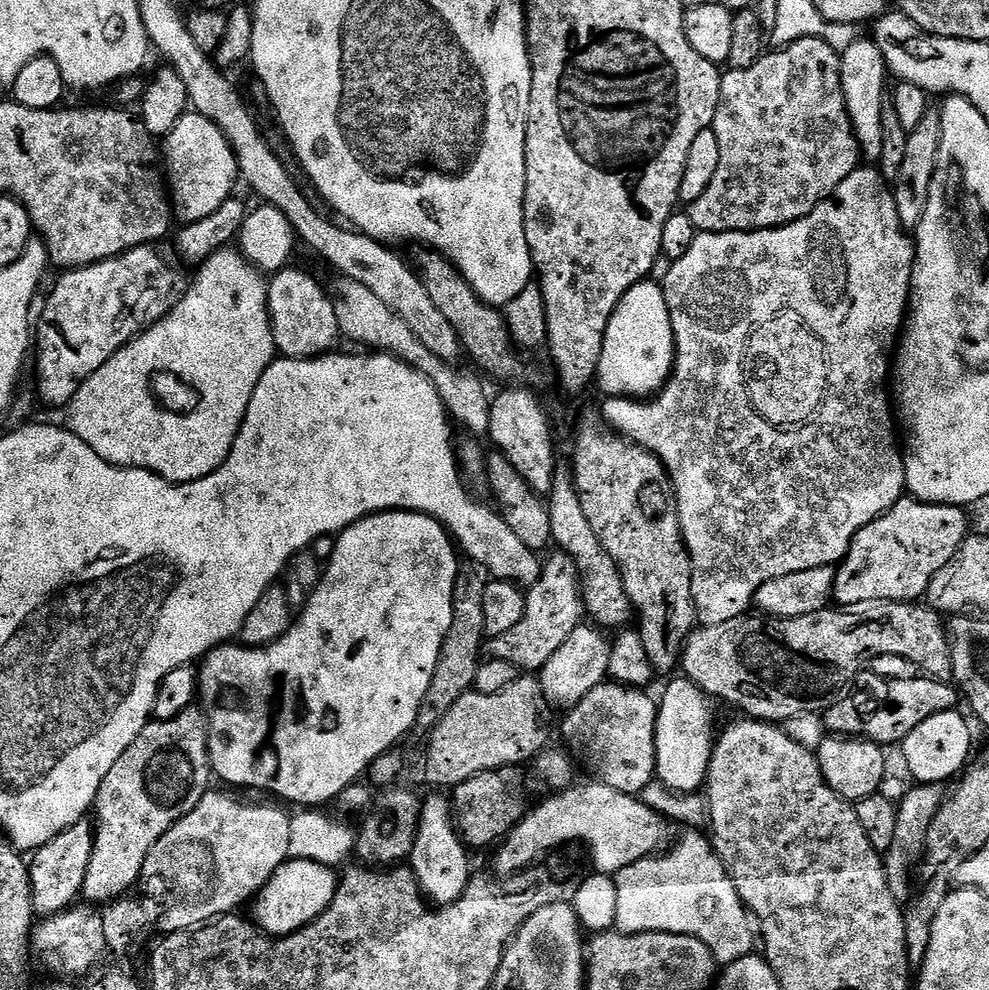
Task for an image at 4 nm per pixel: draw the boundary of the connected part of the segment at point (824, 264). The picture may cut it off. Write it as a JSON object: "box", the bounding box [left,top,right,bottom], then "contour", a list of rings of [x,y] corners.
{"box":[602,166,916,626],"contour":[[[861,166],[834,190],[834,194],[823,200],[818,207],[808,216],[784,224],[780,228],[763,228],[757,232],[702,232],[696,235],[690,250],[677,260],[672,261],[672,268],[666,274],[662,282],[666,306],[670,310],[670,318],[674,326],[674,342],[676,343],[676,361],[672,364],[672,374],[668,377],[668,383],[651,398],[629,398],[626,396],[614,396],[605,399],[602,419],[613,432],[631,440],[632,443],[650,450],[664,463],[664,469],[672,480],[672,489],[676,491],[676,509],[680,519],[680,533],[684,536],[684,545],[688,547],[688,556],[692,560],[692,597],[696,603],[696,614],[699,623],[704,626],[730,622],[734,618],[745,615],[753,607],[758,586],[770,582],[774,578],[782,578],[782,574],[794,574],[798,570],[810,570],[814,566],[836,566],[848,553],[848,547],[852,540],[870,521],[883,516],[890,507],[890,502],[901,499],[904,482],[904,458],[902,444],[896,441],[898,428],[894,423],[894,404],[890,399],[890,361],[894,356],[894,349],[898,344],[898,337],[906,323],[906,313],[910,307],[910,293],[912,290],[912,267],[916,261],[916,245],[913,237],[900,224],[898,218],[898,206],[892,197],[892,188],[889,181],[880,175],[872,166]]]}

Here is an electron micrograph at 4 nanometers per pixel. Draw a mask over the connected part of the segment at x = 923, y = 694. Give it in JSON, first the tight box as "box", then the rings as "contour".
{"box":[822,674,958,746],"contour":[[[916,674],[913,680],[868,680],[853,696],[846,696],[828,705],[822,716],[825,729],[837,736],[855,736],[872,740],[881,746],[899,745],[914,729],[922,726],[926,718],[934,718],[934,714],[953,711],[957,707],[956,696],[958,700],[957,689],[951,683],[933,680],[923,674]]]}

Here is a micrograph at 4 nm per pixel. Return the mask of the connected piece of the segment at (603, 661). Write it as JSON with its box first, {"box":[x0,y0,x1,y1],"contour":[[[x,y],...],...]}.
{"box":[538,622,612,710],"contour":[[[588,622],[580,623],[574,634],[562,642],[562,647],[556,651],[554,658],[550,658],[550,662],[546,662],[546,666],[540,669],[538,679],[544,686],[544,699],[551,707],[553,704],[556,708],[571,710],[579,700],[586,698],[586,694],[590,694],[590,690],[609,679],[608,663],[612,645],[609,637],[603,635],[607,636],[599,627]]]}

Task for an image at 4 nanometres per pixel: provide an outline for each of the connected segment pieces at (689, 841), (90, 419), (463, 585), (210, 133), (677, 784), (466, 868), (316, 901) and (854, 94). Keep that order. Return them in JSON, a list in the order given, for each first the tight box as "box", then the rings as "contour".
[{"box":[615,830,758,966],"contour":[[[700,830],[681,832],[680,841],[678,836],[670,850],[659,858],[648,856],[616,873],[618,914],[615,931],[627,936],[643,932],[693,936],[706,942],[720,966],[753,955],[755,948],[752,947],[758,944],[753,917],[744,907],[723,862],[712,851],[711,839]]]},{"box":[66,247,278,484],"contour":[[[235,247],[223,248],[221,252],[215,252],[208,257],[203,264],[199,265],[196,277],[191,277],[187,285],[185,294],[181,300],[151,328],[141,331],[135,340],[130,341],[124,348],[119,348],[113,356],[108,359],[106,366],[102,366],[74,394],[74,398],[66,406],[68,412],[67,427],[98,454],[106,462],[116,465],[117,468],[144,468],[148,472],[154,472],[163,480],[168,480],[171,484],[189,484],[195,480],[206,478],[214,474],[224,465],[230,450],[234,446],[234,438],[240,433],[242,422],[246,418],[246,410],[250,406],[250,398],[254,398],[254,390],[262,378],[265,370],[271,366],[273,360],[277,359],[278,353],[274,334],[272,333],[272,321],[268,316],[268,286],[269,281],[265,273],[244,256]]]},{"box":[416,559,489,730],"contour":[[[469,559],[461,563],[454,582],[450,630],[446,630],[446,638],[438,654],[438,666],[434,670],[434,678],[430,678],[430,690],[426,690],[426,698],[422,702],[416,719],[421,729],[423,727],[425,730],[435,728],[439,720],[450,710],[450,706],[454,706],[454,702],[462,698],[462,694],[473,691],[476,675],[482,663],[480,651],[483,653],[486,648],[482,602],[489,579],[488,572],[482,565],[475,564]]]},{"box":[162,110,240,224],"contour":[[[189,110],[184,113],[182,119],[180,119],[177,124],[174,126],[174,130],[168,133],[167,136],[163,137],[162,140],[162,164],[166,169],[166,184],[170,189],[170,199],[172,201],[172,210],[177,221],[183,222],[184,224],[193,224],[194,222],[198,222],[198,218],[207,218],[209,214],[214,214],[214,210],[218,210],[219,208],[230,199],[233,195],[232,192],[236,188],[236,180],[238,184],[238,177],[240,176],[240,166],[236,161],[236,152],[230,146],[230,142],[226,138],[226,134],[222,134],[222,130],[218,128],[210,120],[210,118],[206,118],[202,114],[198,114],[194,110]]]},{"box":[655,677,715,794],"contour":[[[675,677],[657,705],[655,764],[659,783],[679,794],[697,793],[707,781],[709,762],[715,748],[714,707],[711,697],[689,680]]]},{"box":[410,794,474,906],"contour":[[[444,794],[436,795],[440,796],[432,796],[421,803],[418,834],[412,847],[410,867],[416,875],[416,881],[425,900],[436,906],[443,906],[453,904],[459,896],[464,895],[468,881],[474,875],[474,869],[468,861],[469,849],[456,830],[449,797]]]},{"box":[251,858,337,938],"contour":[[[289,858],[282,866],[278,866],[278,870],[272,875],[270,882],[266,882],[264,889],[256,893],[254,903],[251,905],[251,908],[253,907],[251,919],[265,936],[273,938],[293,936],[299,928],[305,928],[310,922],[317,920],[331,906],[336,897],[337,883],[337,873],[324,864]]]},{"box":[840,38,889,162],"contour":[[[857,38],[841,55],[840,77],[846,110],[860,143],[860,155],[868,162],[879,161],[882,154],[882,106],[886,103],[884,79],[889,79],[889,76],[889,70],[884,65],[884,55],[875,39]]]}]

